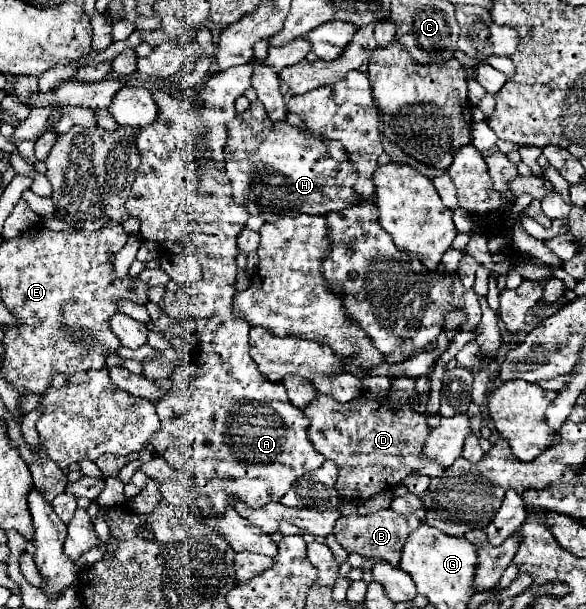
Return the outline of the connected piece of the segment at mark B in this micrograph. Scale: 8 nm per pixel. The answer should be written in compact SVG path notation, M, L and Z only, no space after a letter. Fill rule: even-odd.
M382 509L368 517L358 517L358 515L340 517L334 525L334 537L348 553L360 553L362 557L398 565L402 547L410 535L410 531L416 531L418 527L420 527L420 519L416 515L400 515L400 513L394 513L392 509Z

